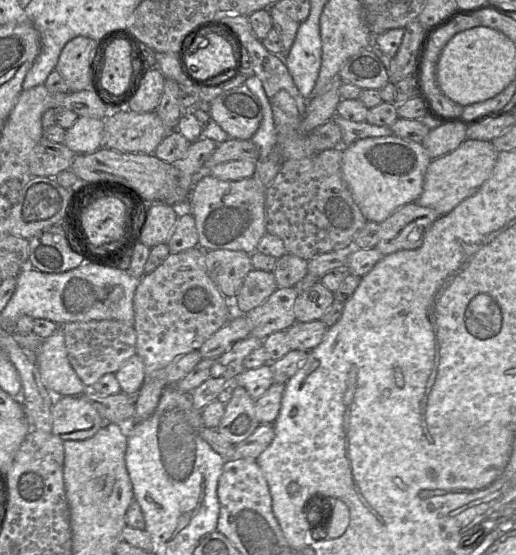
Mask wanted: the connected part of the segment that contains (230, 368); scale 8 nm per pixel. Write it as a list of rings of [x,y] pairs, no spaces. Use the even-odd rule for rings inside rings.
[[[254,336],[236,341],[225,353],[214,359],[211,366],[211,378],[223,377],[233,381],[243,372],[243,361],[253,350],[262,346],[263,340]]]

